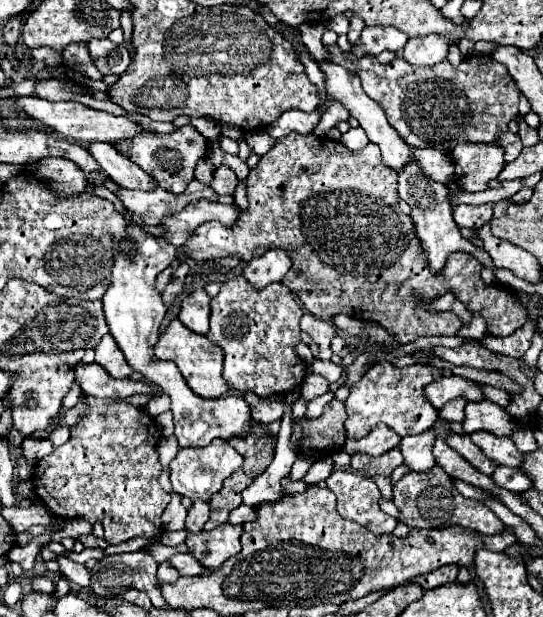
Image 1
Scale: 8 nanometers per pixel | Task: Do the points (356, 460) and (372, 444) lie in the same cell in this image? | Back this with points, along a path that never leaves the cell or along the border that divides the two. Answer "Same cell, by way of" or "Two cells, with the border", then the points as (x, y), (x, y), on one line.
Two cells, with the border (351, 456), (363, 454), (369, 457), (380, 457), (383, 453), (387, 453), (387, 451), (391, 451), (391, 449), (399, 446)

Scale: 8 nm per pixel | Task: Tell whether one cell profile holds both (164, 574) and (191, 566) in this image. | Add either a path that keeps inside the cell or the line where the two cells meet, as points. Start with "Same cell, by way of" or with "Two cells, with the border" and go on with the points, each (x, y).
Two cells, with the border (167, 561), (173, 567), (175, 567), (175, 569), (177, 569), (180, 576)

